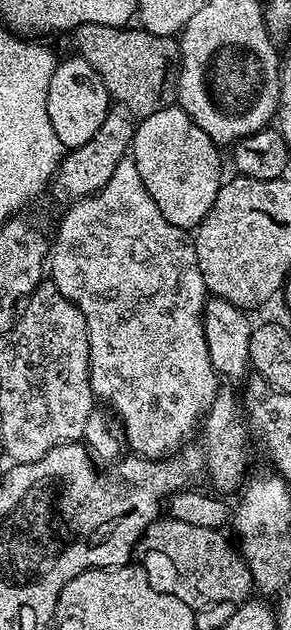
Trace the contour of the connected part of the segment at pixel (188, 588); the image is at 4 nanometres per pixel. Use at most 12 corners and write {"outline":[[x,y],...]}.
{"outline":[[166,517],[139,540],[149,585],[193,609],[242,603],[246,561],[222,530]]}

